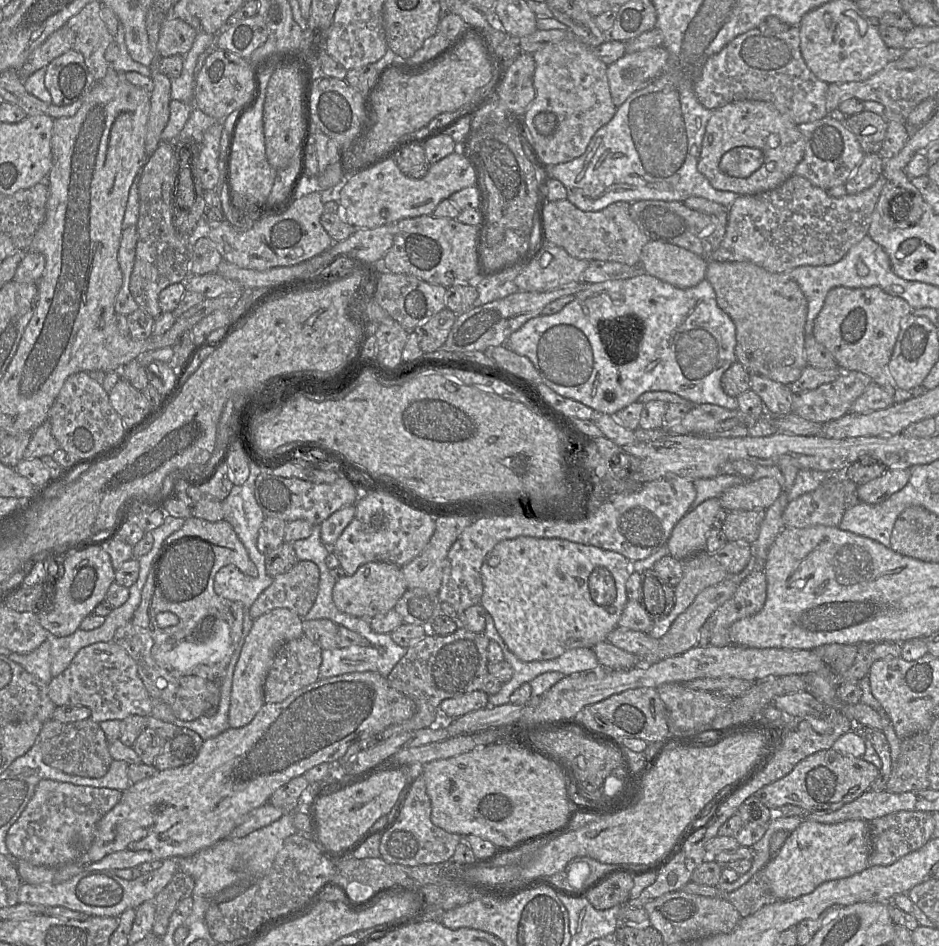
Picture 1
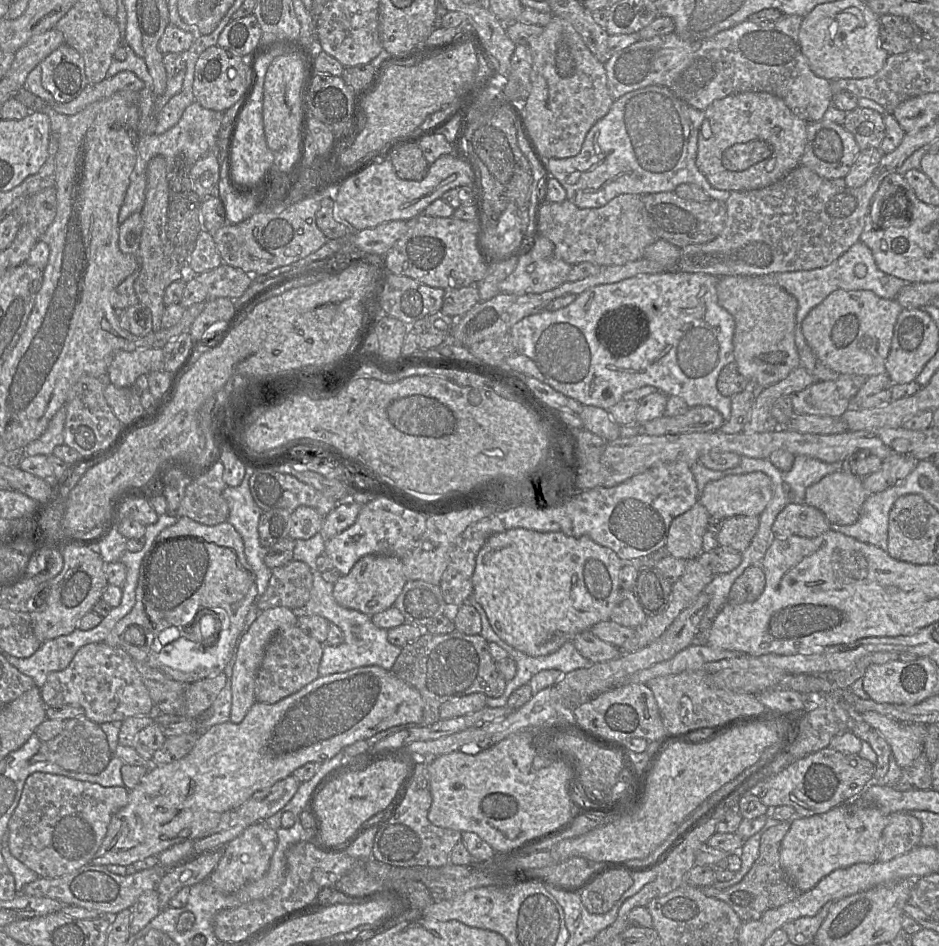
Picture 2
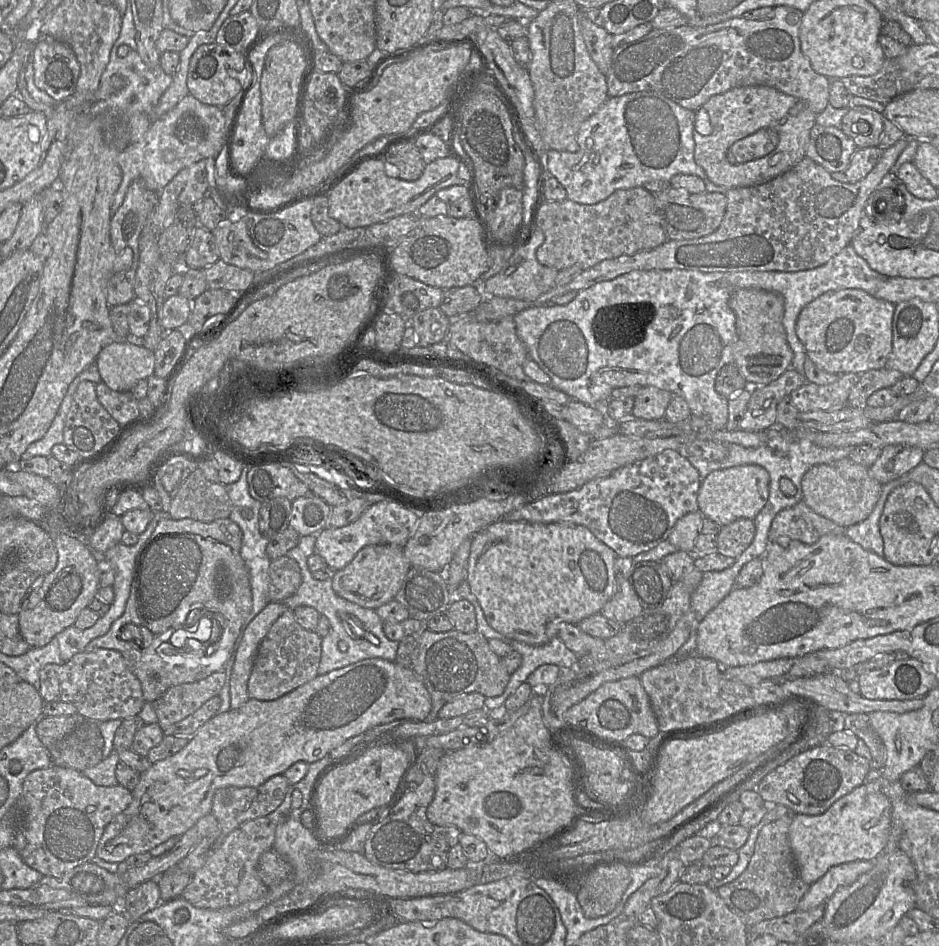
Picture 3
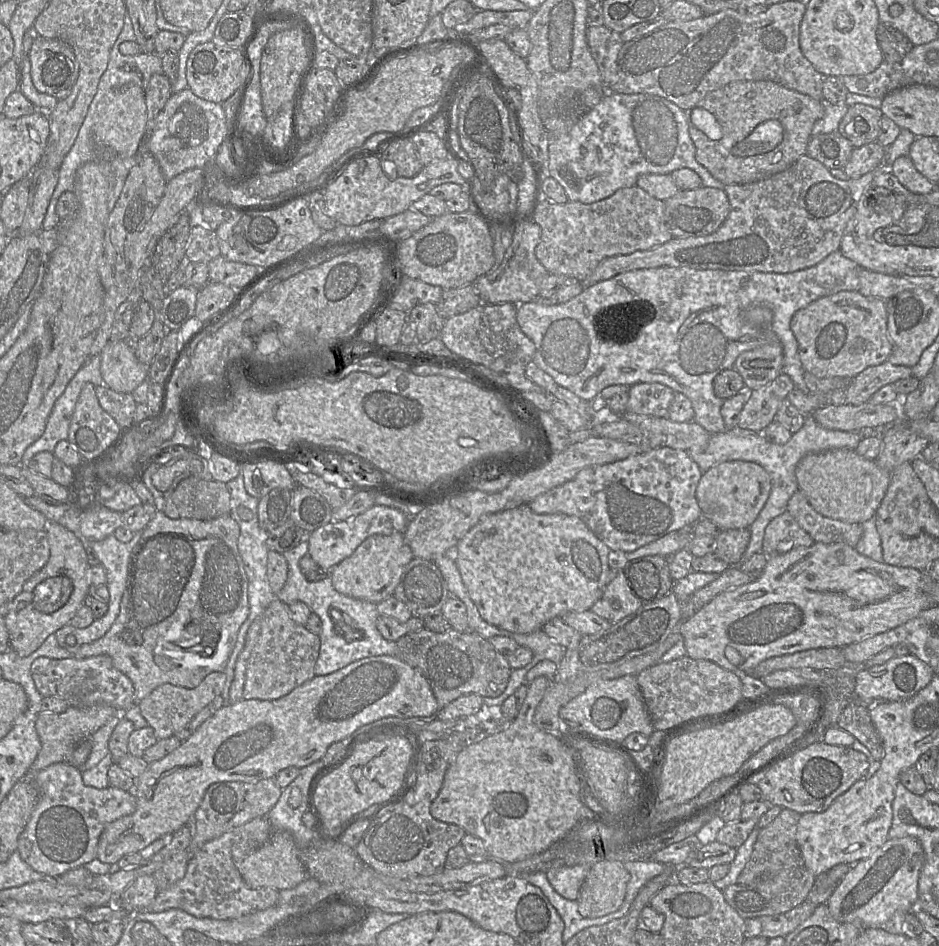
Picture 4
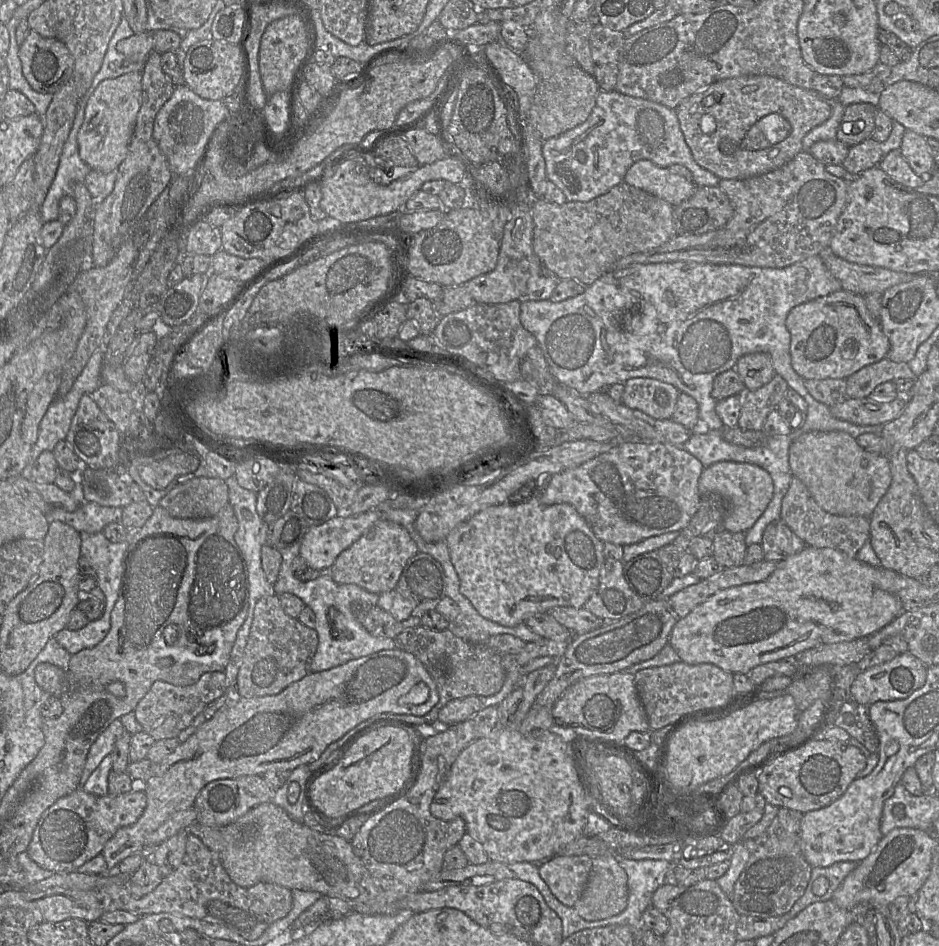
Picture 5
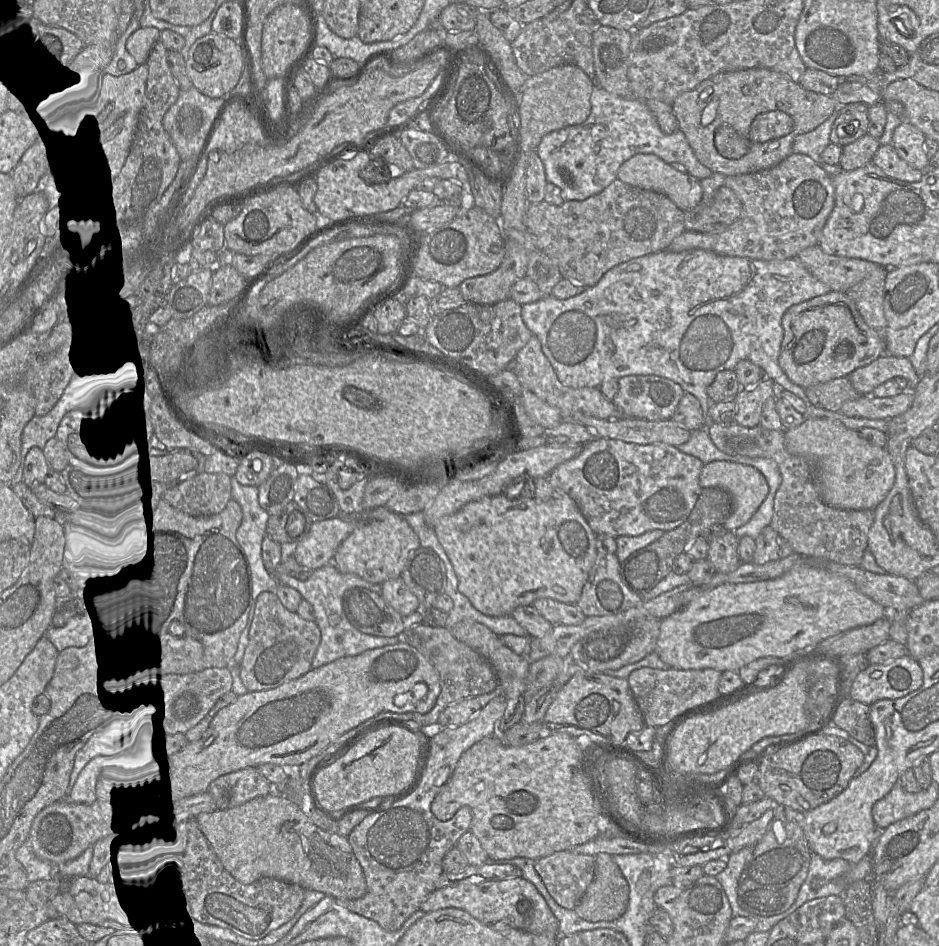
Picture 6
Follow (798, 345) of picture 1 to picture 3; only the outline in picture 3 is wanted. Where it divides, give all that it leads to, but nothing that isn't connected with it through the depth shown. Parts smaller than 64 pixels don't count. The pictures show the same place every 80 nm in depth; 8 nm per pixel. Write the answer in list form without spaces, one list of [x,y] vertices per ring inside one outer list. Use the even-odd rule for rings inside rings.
[[[743,288],[731,295],[729,305],[736,315],[738,340],[734,347],[734,363],[750,387],[764,386],[779,378],[791,367],[793,351],[783,326],[784,298],[762,289]]]

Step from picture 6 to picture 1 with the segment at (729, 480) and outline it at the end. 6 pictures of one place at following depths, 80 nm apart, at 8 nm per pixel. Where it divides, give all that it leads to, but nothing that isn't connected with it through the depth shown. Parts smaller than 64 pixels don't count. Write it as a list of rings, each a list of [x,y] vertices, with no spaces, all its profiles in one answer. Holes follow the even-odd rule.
[[[762,477],[743,485],[735,485],[726,489],[720,496],[722,509],[734,510],[766,510],[779,497],[781,485],[776,479]]]

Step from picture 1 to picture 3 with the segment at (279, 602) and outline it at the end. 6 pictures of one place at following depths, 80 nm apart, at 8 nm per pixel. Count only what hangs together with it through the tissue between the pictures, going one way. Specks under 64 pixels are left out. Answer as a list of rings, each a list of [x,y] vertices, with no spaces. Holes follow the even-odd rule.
[[[287,556],[271,560],[269,566],[269,602],[283,602],[296,593],[302,583],[298,563]]]

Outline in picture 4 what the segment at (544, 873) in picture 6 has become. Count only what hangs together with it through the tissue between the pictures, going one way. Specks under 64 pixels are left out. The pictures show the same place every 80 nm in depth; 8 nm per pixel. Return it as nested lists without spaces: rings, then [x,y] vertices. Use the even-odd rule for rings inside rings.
[[[585,863],[551,868],[546,872],[546,877],[563,898],[576,901],[591,866]]]

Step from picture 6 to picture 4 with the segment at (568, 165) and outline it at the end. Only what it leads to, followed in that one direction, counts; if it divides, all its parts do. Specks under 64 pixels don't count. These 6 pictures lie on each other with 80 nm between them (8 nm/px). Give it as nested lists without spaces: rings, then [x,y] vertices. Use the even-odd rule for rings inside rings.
[[[608,91],[568,134],[551,141],[546,173],[563,187],[570,201],[584,204],[608,198],[620,188],[635,186],[641,175],[671,174],[680,168],[696,172],[702,186],[723,190],[724,184],[695,159],[688,112],[659,96]]]

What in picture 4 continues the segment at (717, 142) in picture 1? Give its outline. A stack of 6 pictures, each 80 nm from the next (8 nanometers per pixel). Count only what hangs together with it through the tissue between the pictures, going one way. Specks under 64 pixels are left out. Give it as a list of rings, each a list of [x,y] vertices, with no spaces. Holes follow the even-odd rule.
[[[769,80],[734,81],[709,92],[688,112],[695,159],[724,185],[755,182],[785,170],[807,152],[814,124],[824,115],[824,102]]]

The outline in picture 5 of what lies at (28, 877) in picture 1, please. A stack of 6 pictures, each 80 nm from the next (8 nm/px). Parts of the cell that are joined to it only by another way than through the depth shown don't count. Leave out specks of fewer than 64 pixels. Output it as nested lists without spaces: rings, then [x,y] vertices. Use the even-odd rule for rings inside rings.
[[[397,648],[391,650],[382,650],[358,659],[350,660],[345,664],[333,667],[321,672],[309,673],[299,681],[296,681],[286,687],[283,691],[276,695],[258,696],[245,698],[238,694],[237,689],[227,691],[229,699],[208,721],[200,725],[195,733],[191,735],[185,742],[181,743],[172,753],[166,756],[160,763],[158,773],[150,778],[145,784],[138,784],[143,787],[147,804],[141,817],[134,824],[122,827],[106,842],[103,847],[102,854],[107,863],[107,869],[110,870],[118,865],[127,856],[141,852],[145,846],[146,837],[159,828],[173,814],[194,807],[195,800],[200,791],[208,783],[218,779],[232,779],[248,775],[263,775],[268,770],[289,770],[293,771],[301,765],[308,765],[321,756],[325,749],[333,742],[341,739],[348,731],[356,727],[358,724],[382,713],[404,714],[423,716],[427,714],[439,701],[439,693],[437,686],[424,665],[411,653],[399,650]]]

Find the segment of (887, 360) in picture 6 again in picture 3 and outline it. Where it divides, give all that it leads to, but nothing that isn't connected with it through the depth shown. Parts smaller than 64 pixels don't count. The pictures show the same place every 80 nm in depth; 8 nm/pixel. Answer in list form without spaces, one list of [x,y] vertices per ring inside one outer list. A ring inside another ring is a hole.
[[[886,367],[869,370],[860,375],[858,383],[851,389],[847,405],[851,407],[866,407],[868,398],[876,391],[891,388],[904,375]]]

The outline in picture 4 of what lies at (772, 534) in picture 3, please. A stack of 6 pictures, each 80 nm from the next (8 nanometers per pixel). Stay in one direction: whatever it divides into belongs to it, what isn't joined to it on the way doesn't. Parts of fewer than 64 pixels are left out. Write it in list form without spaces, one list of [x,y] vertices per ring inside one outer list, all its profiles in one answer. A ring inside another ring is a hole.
[[[787,511],[772,519],[767,525],[762,552],[767,556],[785,553],[794,547],[809,547],[815,542]]]

